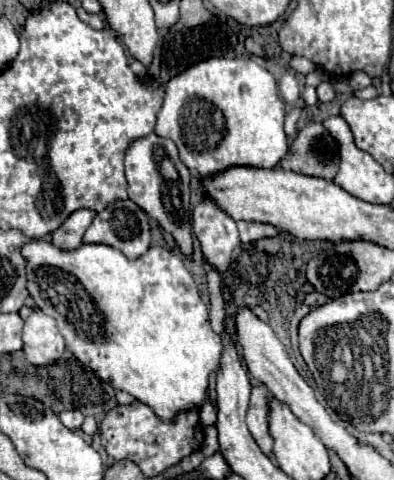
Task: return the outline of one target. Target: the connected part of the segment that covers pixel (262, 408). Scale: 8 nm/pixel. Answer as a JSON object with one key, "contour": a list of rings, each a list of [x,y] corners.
{"contour":[[[254,386],[250,394],[250,408],[248,408],[248,430],[266,456],[272,454],[272,444],[274,444],[268,432],[268,412],[270,412],[268,390],[264,386]]]}

